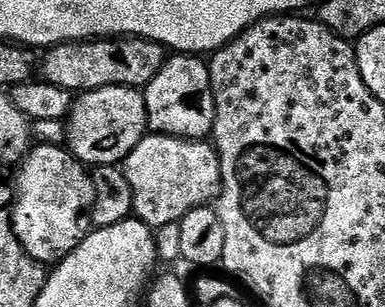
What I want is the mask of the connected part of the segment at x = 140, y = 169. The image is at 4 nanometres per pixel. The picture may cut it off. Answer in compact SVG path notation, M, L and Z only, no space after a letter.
M147 135L121 162L120 168L132 187L133 216L155 231L161 231L165 225L177 226L188 211L210 205L222 188L217 148L206 141Z

